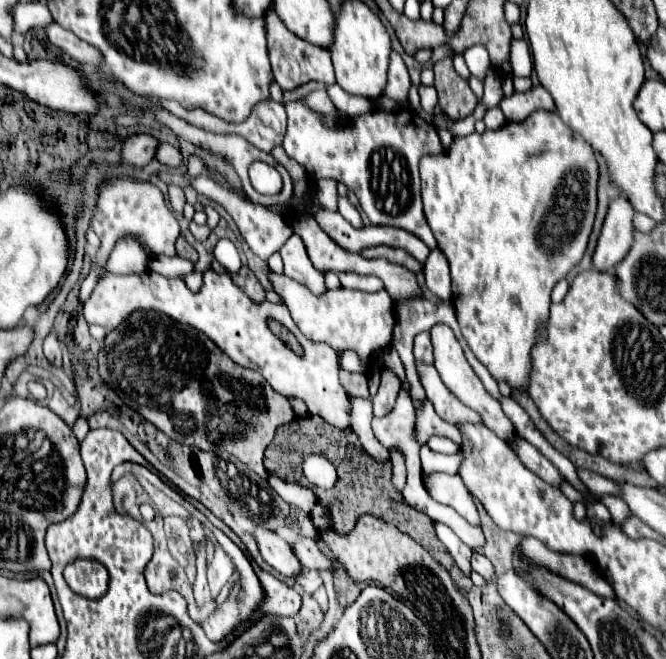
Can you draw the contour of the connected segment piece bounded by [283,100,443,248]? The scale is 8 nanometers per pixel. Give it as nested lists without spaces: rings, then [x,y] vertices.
[[[301,100],[287,102],[285,110],[287,110],[287,134],[283,138],[283,148],[289,158],[295,158],[299,164],[303,164],[313,178],[337,178],[339,182],[347,184],[347,188],[357,194],[363,212],[369,216],[373,224],[403,228],[419,236],[429,248],[437,248],[435,236],[423,214],[421,178],[419,178],[419,160],[423,156],[435,156],[443,152],[435,126],[425,122],[415,112],[405,112],[405,110],[385,112],[373,108],[361,116],[349,118],[345,126],[331,128],[323,122],[323,116],[319,112],[313,112]]]

